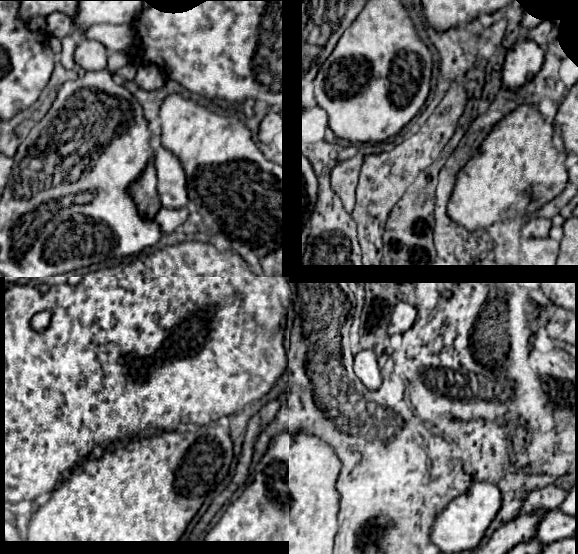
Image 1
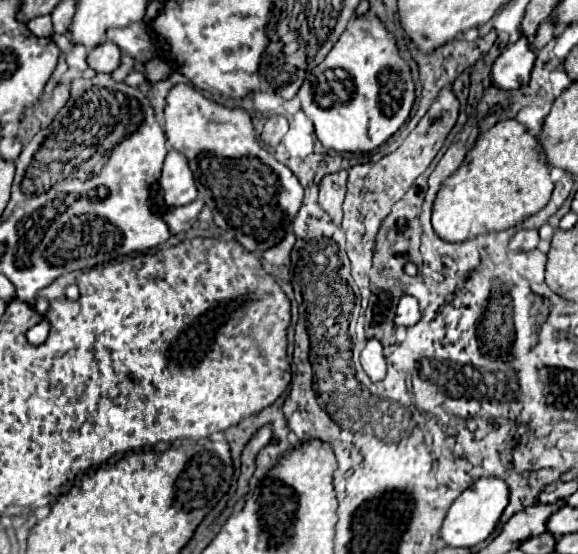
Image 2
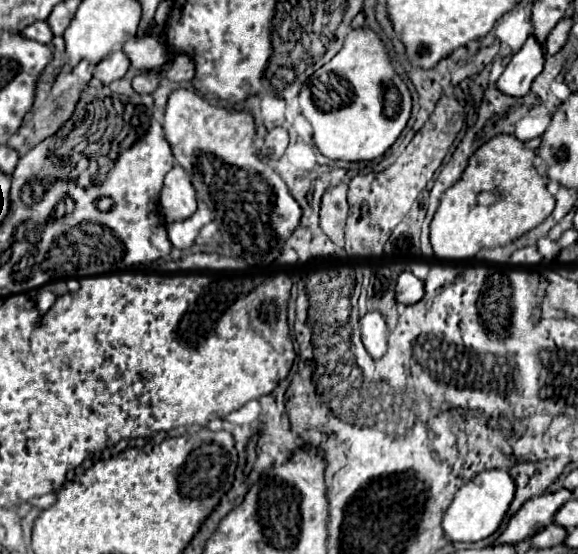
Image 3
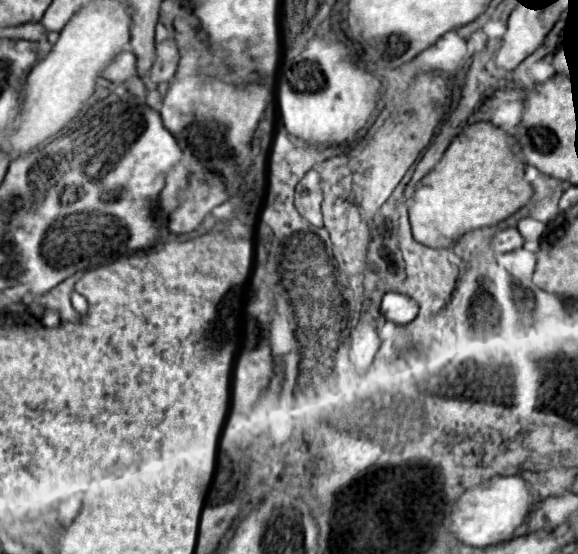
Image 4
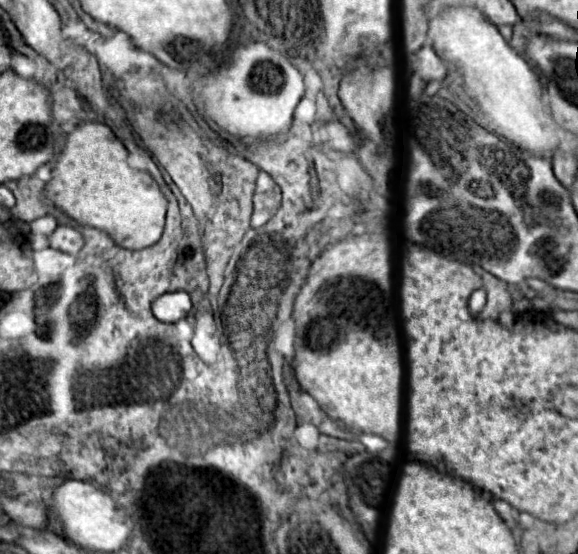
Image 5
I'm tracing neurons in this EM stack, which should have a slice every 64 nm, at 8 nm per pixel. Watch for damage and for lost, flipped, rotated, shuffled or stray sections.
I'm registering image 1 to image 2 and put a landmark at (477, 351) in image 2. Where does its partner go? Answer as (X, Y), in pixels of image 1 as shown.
(474, 357)

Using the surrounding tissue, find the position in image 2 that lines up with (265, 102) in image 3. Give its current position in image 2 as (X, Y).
(264, 92)

